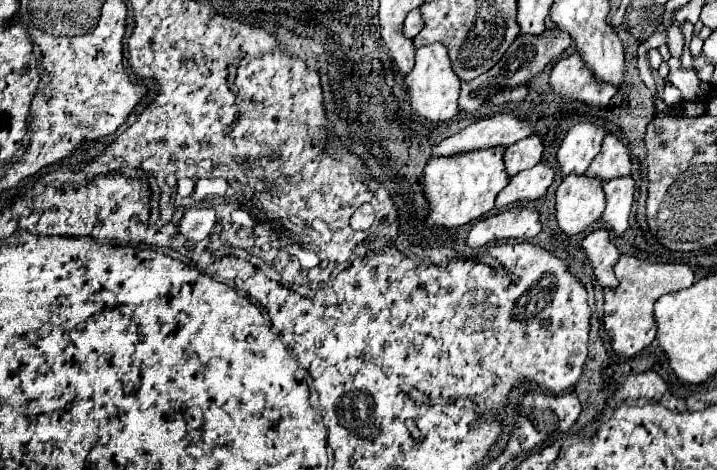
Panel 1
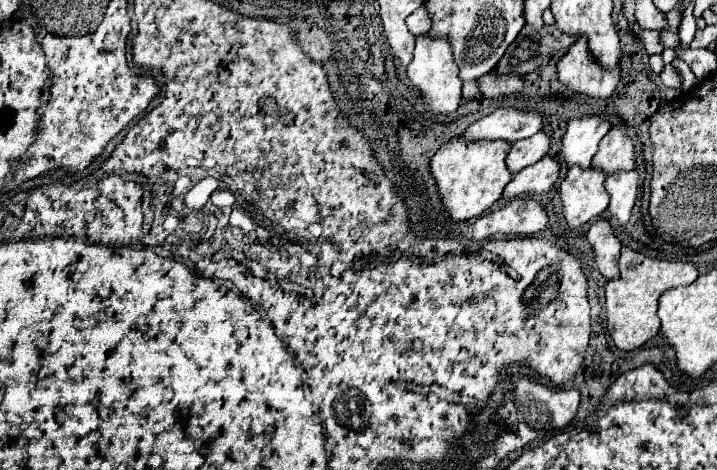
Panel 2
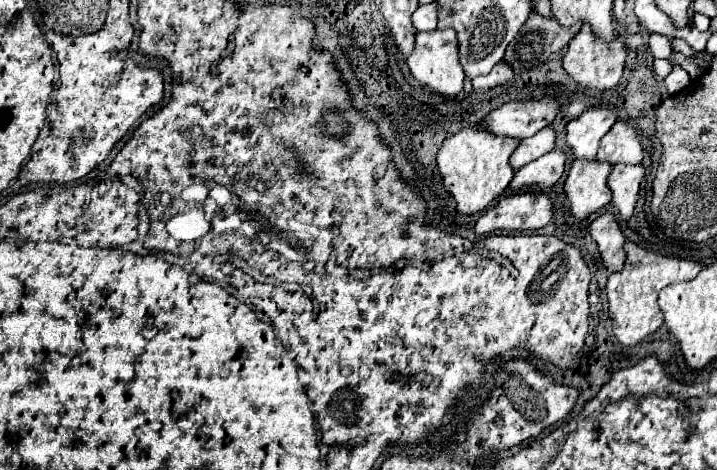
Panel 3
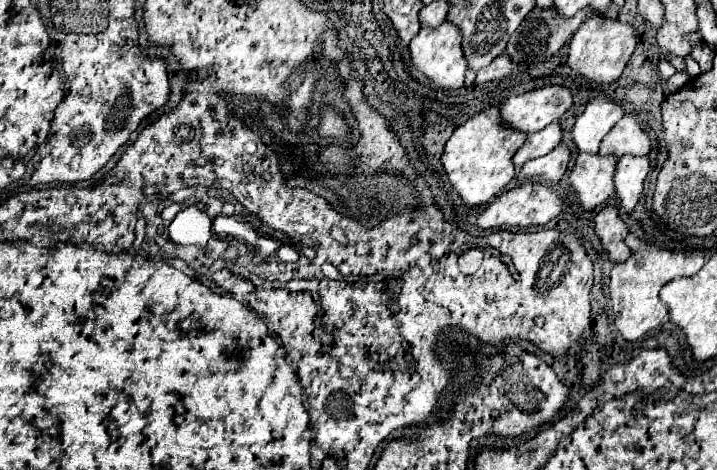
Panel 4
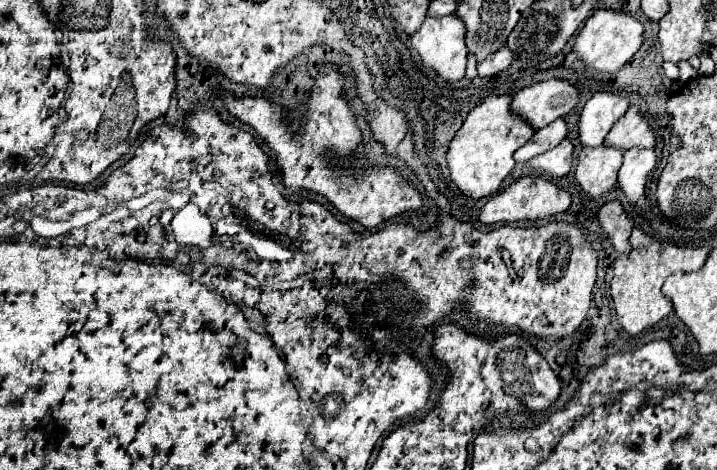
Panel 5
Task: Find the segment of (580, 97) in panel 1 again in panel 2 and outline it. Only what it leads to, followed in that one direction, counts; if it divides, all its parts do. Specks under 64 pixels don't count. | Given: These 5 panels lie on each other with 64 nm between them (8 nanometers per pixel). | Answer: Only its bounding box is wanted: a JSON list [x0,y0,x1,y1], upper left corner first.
[558,38,620,98]

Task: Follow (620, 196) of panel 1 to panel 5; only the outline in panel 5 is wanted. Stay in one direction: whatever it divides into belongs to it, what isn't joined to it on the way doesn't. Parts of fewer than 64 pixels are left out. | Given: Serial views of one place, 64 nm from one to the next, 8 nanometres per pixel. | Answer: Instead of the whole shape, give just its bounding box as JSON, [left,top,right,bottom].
[618,150,656,206]

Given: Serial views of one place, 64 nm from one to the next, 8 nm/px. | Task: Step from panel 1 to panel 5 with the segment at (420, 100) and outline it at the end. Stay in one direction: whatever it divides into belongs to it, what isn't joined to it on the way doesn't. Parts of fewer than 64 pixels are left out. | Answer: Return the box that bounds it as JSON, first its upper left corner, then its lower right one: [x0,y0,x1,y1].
[412,16,466,82]

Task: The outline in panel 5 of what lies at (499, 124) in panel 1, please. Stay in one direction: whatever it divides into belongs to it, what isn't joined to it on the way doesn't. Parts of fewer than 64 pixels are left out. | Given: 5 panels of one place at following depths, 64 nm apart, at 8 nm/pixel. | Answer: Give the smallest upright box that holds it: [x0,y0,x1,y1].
[512,80,578,130]

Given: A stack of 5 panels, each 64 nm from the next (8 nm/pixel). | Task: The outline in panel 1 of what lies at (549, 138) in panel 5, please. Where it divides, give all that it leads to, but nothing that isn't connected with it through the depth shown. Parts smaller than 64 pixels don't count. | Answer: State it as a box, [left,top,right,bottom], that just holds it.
[504,136,544,178]

